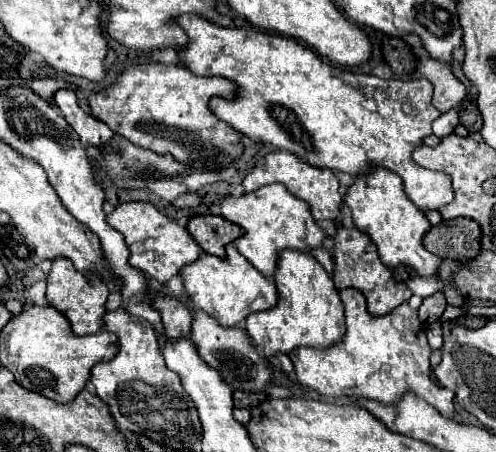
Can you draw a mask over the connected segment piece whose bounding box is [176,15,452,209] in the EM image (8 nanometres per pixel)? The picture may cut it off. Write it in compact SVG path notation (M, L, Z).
M182 15L176 19L176 23L188 35L188 43L178 49L180 63L196 75L222 75L236 85L236 95L232 99L210 99L210 111L238 133L262 143L272 143L278 149L286 149L300 159L306 159L314 167L338 169L348 175L366 171L370 163L382 165L402 177L406 195L418 209L438 209L440 205L452 201L450 179L444 173L416 165L412 159L412 151L422 145L426 135L432 133L432 121L440 117L440 111L432 105L432 83L428 79L418 77L412 81L402 81L340 71L292 37L270 35L256 29L250 33L244 27L220 27L200 15Z

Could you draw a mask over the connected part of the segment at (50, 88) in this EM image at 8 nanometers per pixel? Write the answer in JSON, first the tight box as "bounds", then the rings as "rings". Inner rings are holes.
{"bounds":[30,79,76,101],"rings":[[[40,79],[40,81],[32,81],[30,87],[46,101],[52,101],[52,95],[62,89],[62,87],[68,87],[68,89],[76,89],[76,85],[70,85],[66,81],[56,81],[56,79]]]}

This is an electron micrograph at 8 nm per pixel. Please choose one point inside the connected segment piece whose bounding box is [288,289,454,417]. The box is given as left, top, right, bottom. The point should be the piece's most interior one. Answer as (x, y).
(381, 358)

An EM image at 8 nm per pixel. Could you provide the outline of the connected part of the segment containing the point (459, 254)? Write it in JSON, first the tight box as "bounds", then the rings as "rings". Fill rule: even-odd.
{"bounds":[424,219,480,261],"rings":[[[472,219],[442,221],[428,229],[424,247],[442,259],[470,261],[480,251],[480,227]]]}

